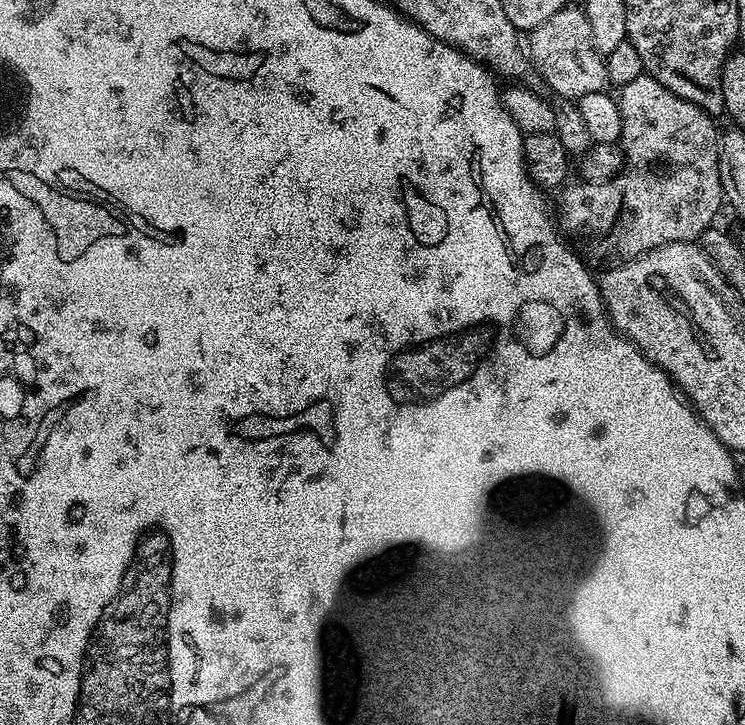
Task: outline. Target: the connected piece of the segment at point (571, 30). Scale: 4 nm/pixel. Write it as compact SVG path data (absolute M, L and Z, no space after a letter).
M565 6L558 10L542 26L538 26L533 32L526 36L526 55L530 61L531 67L548 83L548 88L552 92L557 92L560 98L579 102L586 94L605 91L609 87L606 66L604 65L604 56L594 46L594 38L590 34L590 22L586 18L583 7Z

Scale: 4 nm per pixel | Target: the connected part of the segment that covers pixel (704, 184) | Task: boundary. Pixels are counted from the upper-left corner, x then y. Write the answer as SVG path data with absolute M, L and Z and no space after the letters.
M647 74L634 78L634 82L626 82L626 86L619 89L618 103L622 114L619 143L626 167L611 180L569 183L559 193L559 231L592 266L625 264L658 246L699 241L701 234L717 223L720 203L726 200L718 131L712 125L713 117L709 113L694 106L694 102L686 102L686 98L678 98L678 94L666 90L662 82Z

